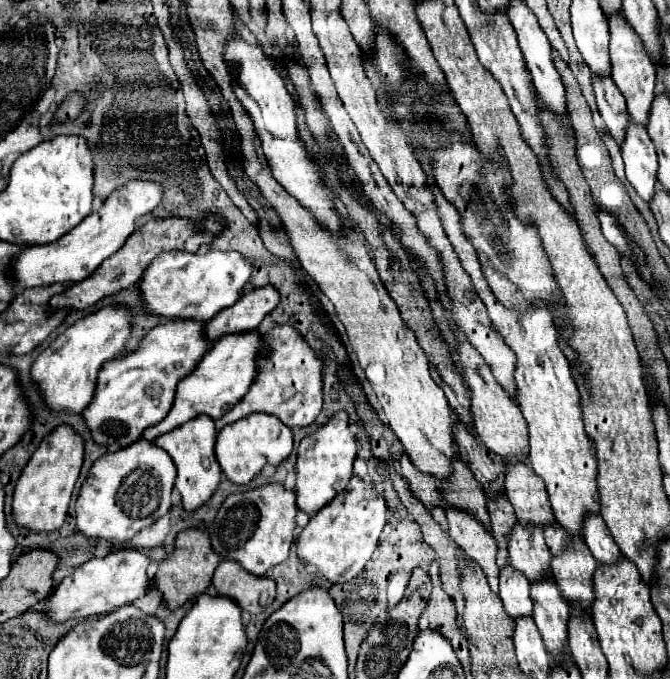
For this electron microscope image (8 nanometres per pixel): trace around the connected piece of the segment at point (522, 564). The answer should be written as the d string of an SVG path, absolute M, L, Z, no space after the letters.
M517 524L509 540L509 562L531 584L547 580L551 576L551 554L543 530Z

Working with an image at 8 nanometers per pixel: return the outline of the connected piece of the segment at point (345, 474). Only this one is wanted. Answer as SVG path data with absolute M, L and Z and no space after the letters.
M337 412L331 420L315 430L313 434L305 436L297 450L297 508L313 516L325 504L329 504L337 494L341 494L351 476L353 476L353 460L357 456L357 440L349 430L349 414Z

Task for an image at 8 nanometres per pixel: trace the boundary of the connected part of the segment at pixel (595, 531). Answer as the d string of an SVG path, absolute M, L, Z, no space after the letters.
M591 516L591 520L587 520L585 528L583 528L583 540L589 546L591 554L595 556L595 560L599 564L617 564L621 560L621 552L611 536L611 532L607 532L607 524L603 524L601 516Z

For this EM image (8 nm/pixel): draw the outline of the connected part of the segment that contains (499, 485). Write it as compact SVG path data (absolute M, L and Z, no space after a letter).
M457 422L455 440L459 446L459 458L475 474L475 480L483 486L483 492L489 500L495 500L505 494L505 464L493 452L487 452L485 444L467 432L467 428Z

